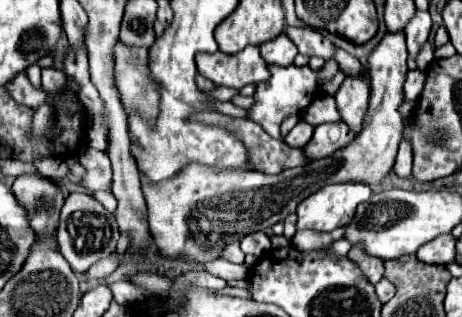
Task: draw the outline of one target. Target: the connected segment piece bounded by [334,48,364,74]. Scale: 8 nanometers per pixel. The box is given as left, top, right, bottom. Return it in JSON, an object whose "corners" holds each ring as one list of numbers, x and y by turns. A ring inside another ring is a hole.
{"corners":[[338,48,338,56,334,56,334,60,340,64,340,70,346,74,360,74,364,70,362,64,354,56,350,56,348,52,344,52,340,48]]}

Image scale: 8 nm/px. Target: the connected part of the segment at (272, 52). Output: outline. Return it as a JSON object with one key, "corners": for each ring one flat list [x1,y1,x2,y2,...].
{"corners":[[286,32,278,34,278,38,268,40,260,46,260,54,268,64,282,64,290,66,294,62,294,56,298,54,298,48,292,44]]}

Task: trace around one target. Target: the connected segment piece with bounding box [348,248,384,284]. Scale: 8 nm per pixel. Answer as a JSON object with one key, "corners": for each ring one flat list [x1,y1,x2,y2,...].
{"corners":[[352,248,348,252,348,258,360,266,360,270,370,280,370,284,378,284,380,282,382,274,384,274,384,260,374,260,370,256,362,256,362,252,358,252,358,248]]}

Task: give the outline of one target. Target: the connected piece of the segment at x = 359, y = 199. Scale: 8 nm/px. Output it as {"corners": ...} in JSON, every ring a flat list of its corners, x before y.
{"corners":[[344,182,324,186,310,198,302,200,296,208,298,228,312,228,330,232,346,226,354,218,356,206,370,198,372,190,362,182]]}

